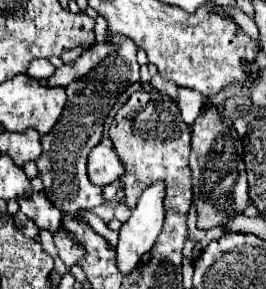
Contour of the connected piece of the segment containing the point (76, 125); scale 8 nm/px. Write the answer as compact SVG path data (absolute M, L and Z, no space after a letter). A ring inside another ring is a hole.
M111 38L111 42L119 44L119 48L113 54L109 54L101 64L97 64L97 68L93 68L89 76L69 84L67 104L63 108L61 120L57 120L49 136L41 136L43 154L37 160L39 176L43 180L47 198L57 208L61 208L61 212L77 212L79 208L91 210L105 202L101 188L91 184L87 178L87 170L85 170L87 154L91 152L91 148L95 148L101 142L103 122L109 116L111 108L115 106L113 104L115 98L125 90L125 88L117 88L119 82L133 84L139 80L139 64L135 58L137 46L129 40L117 40L117 38Z

